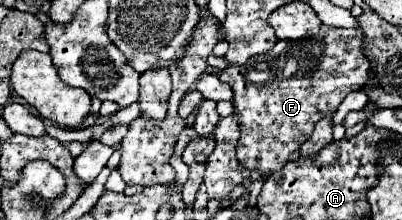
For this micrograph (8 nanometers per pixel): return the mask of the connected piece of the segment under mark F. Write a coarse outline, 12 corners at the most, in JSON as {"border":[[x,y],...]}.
{"border":[[362,29],[220,71],[234,91],[236,159],[282,171],[368,81]]}

